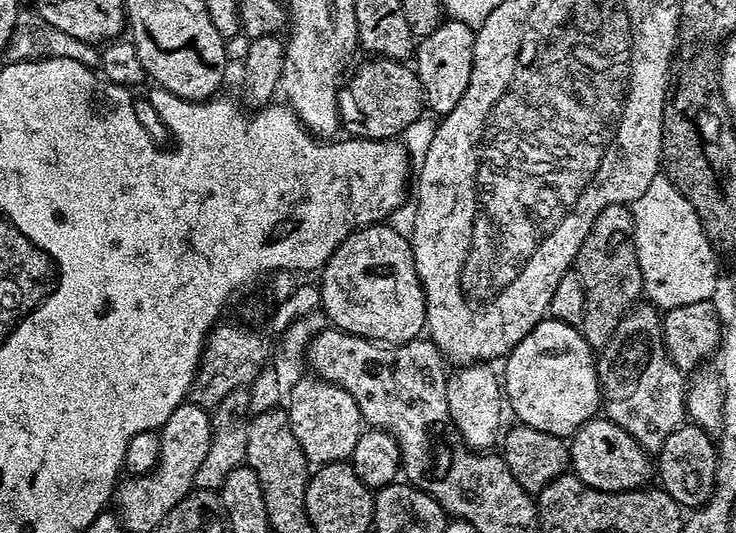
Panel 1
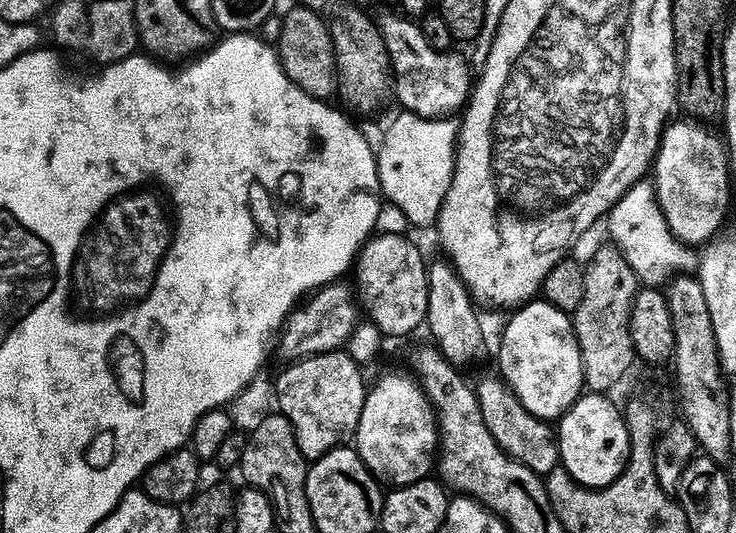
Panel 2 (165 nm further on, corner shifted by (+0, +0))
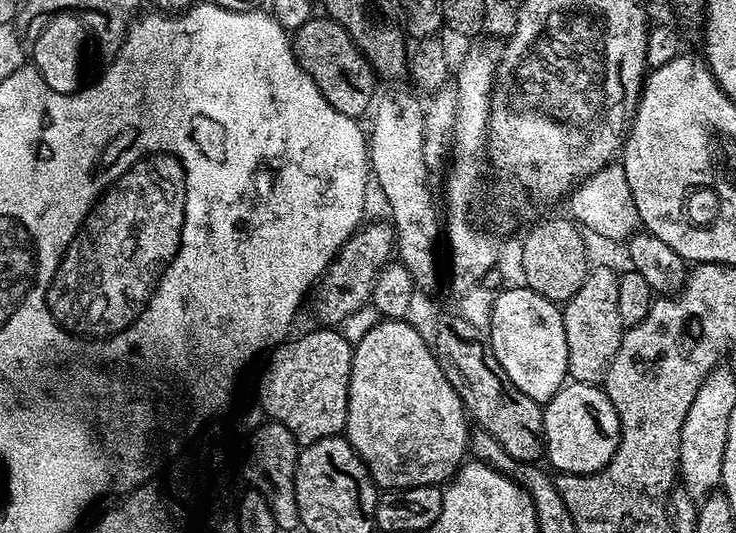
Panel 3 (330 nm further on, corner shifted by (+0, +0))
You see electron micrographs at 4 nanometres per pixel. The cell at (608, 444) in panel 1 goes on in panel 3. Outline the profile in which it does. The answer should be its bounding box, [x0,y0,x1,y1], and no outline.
[543,383,620,476]

